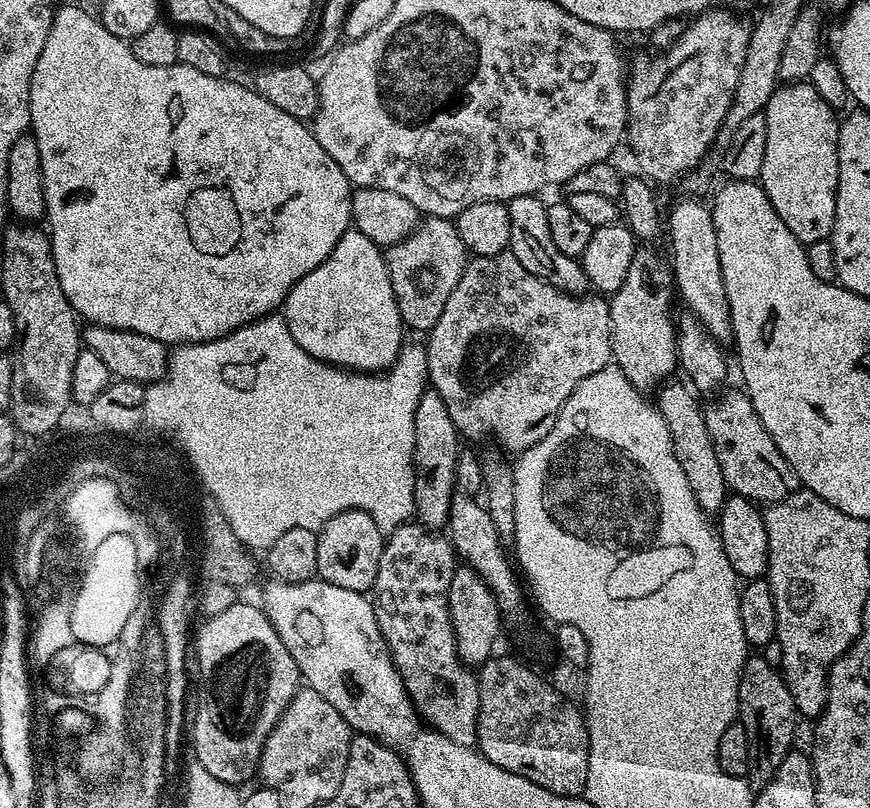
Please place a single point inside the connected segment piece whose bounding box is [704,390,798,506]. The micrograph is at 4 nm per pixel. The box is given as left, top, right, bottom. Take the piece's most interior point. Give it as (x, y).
(753, 467)

